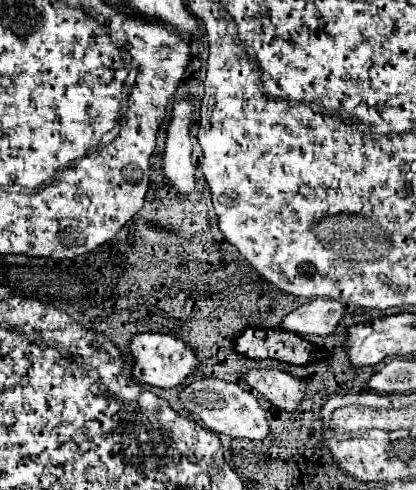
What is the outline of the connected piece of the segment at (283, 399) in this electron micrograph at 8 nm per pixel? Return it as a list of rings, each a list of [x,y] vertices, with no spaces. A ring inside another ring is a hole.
[[[248,370],[244,380],[250,390],[282,410],[296,410],[304,398],[304,382],[282,370]]]

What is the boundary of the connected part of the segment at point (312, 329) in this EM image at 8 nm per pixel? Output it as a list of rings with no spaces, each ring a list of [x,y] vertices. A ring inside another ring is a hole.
[[[316,298],[300,308],[288,312],[282,320],[282,330],[296,334],[332,334],[340,318],[344,316],[344,306],[336,300]]]

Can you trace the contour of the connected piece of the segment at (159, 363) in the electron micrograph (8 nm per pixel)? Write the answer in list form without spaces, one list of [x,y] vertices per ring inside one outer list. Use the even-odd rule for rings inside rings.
[[[144,332],[144,334],[134,334],[130,338],[128,350],[132,354],[132,378],[136,378],[140,384],[148,386],[158,386],[158,388],[174,388],[180,382],[184,382],[186,376],[192,374],[196,368],[196,356],[186,348],[186,344],[174,336],[168,334],[154,334],[154,332]]]

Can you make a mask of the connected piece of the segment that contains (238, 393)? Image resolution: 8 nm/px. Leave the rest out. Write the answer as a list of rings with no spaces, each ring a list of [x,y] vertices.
[[[196,378],[182,388],[178,398],[188,414],[198,416],[206,428],[218,434],[226,434],[232,438],[250,438],[250,440],[260,440],[268,434],[266,412],[262,410],[258,398],[254,398],[252,392],[244,390],[236,382],[226,382],[220,378]]]

